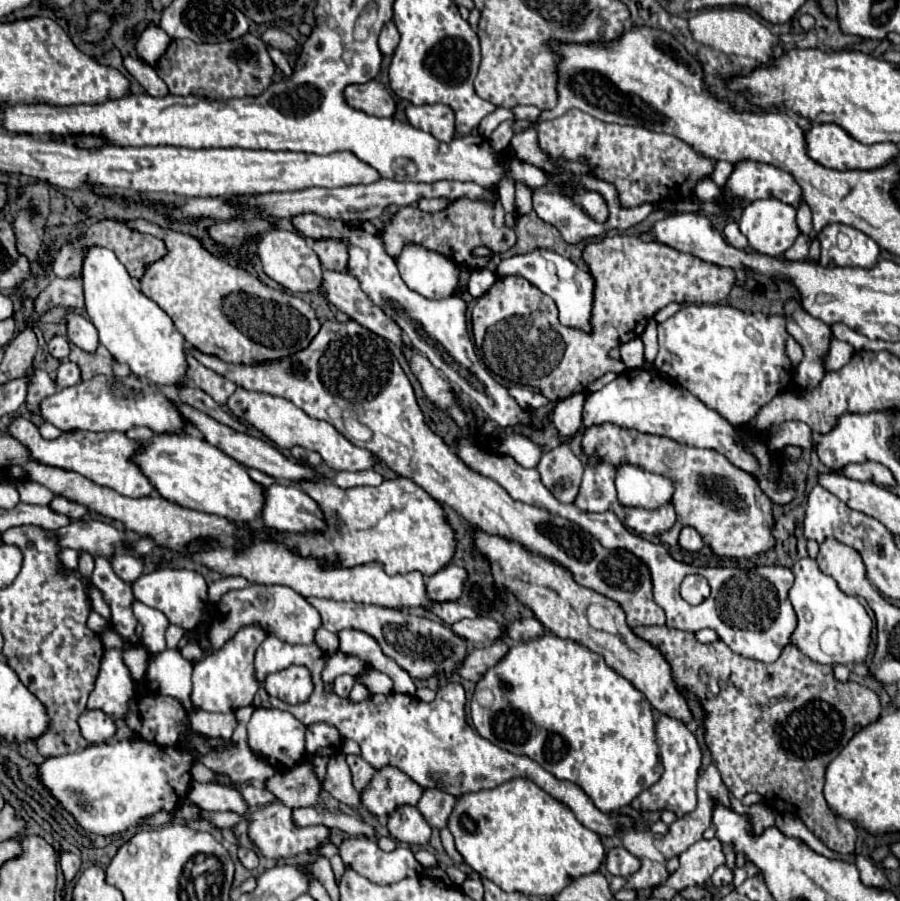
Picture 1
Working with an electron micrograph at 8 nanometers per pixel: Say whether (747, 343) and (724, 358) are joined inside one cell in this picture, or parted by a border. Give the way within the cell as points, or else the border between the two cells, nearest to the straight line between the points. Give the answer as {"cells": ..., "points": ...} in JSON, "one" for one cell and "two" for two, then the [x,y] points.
{"cells":"one","points":[[740,354]]}

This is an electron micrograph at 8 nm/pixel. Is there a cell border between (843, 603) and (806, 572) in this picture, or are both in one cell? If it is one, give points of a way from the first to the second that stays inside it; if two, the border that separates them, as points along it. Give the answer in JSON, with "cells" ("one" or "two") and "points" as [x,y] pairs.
{"cells":"one","points":[[843,602]]}

